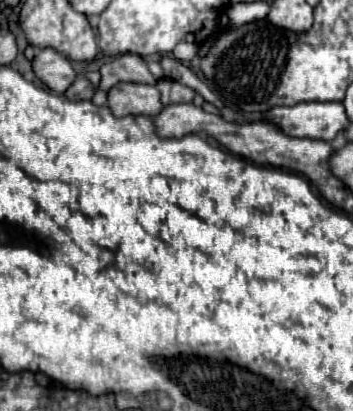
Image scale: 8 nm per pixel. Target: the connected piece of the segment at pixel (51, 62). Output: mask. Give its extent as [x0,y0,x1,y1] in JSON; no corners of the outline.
[32,49,76,95]

